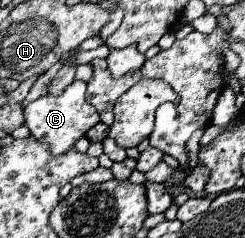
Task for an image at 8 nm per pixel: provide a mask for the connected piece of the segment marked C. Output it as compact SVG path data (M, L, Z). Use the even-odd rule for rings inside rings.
M74 81L60 97L40 97L32 103L26 105L24 115L26 115L26 127L30 129L30 133L38 139L38 141L46 141L50 145L52 153L66 153L70 147L74 147L74 143L86 135L88 129L92 129L100 117L98 111L94 109L94 105L90 105L86 101L86 83L84 81Z

